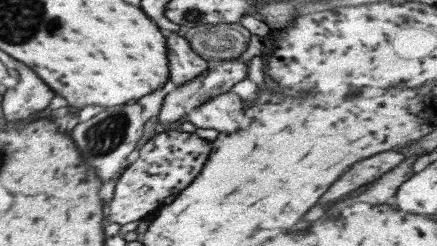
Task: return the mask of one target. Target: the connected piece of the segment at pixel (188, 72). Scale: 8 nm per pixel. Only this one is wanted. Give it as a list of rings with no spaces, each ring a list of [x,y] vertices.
[[[177,32],[167,37],[167,57],[171,81],[177,86],[187,85],[209,69],[207,62],[189,45],[189,42]]]

